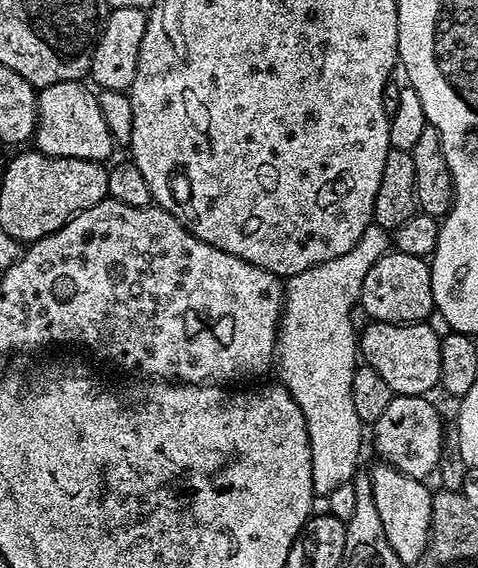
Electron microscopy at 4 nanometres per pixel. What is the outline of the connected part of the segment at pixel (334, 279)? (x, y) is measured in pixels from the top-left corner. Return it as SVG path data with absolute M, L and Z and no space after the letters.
M375 224L366 228L366 232L362 232L362 236L358 240L358 244L350 252L346 252L342 256L338 256L334 260L326 260L322 264L318 264L314 268L306 268L306 272L298 272L293 278L287 279L284 286L284 310L280 314L280 332L276 335L276 353L278 366L280 362L280 378L279 381L288 387L290 396L294 396L294 400L298 404L298 408L302 408L302 416L306 416L306 432L310 436L310 464L312 465L312 492L313 495L329 494L334 492L334 488L341 486L343 482L349 481L355 476L360 462L360 445L366 442L366 426L358 420L358 412L354 412L354 400L350 396L350 384L354 380L354 372L358 365L358 334L351 326L350 308L353 308L356 302L360 301L360 293L362 292L362 280L366 280L366 272L370 272L370 268L374 268L374 264L384 254L390 250L390 234L389 231L383 230L381 226Z

